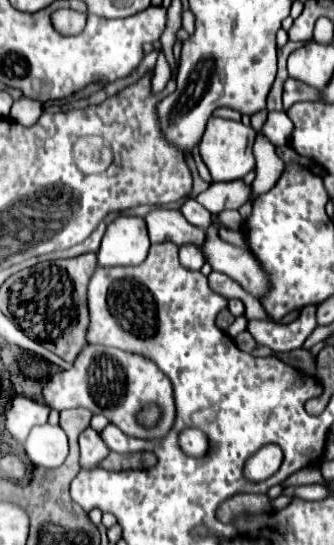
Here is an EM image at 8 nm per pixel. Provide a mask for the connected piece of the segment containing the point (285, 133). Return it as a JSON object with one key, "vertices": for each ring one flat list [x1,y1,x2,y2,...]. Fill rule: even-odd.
{"vertices":[[269,112,263,128,259,130,273,146,283,146,287,144,289,136,293,130,293,122,285,112]]}

